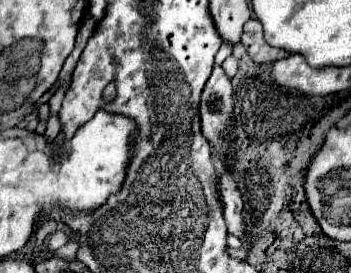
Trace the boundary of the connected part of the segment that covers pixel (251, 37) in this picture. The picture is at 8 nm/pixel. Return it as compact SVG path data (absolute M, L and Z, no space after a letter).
M252 18L246 22L244 26L244 34L242 34L242 44L248 52L248 56L258 62L258 64L270 64L270 62L276 62L276 60L282 60L286 58L290 52L286 50L280 50L280 48L272 48L266 44L264 36L262 36L262 24Z

